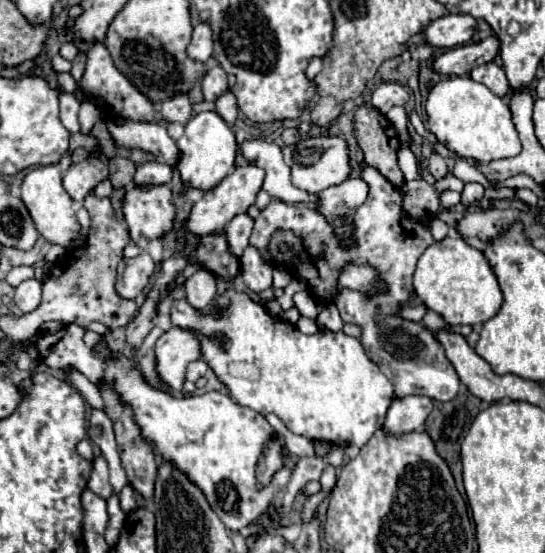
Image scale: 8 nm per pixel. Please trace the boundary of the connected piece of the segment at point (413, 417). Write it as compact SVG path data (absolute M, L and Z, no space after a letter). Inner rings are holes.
M405 396L395 398L391 408L387 410L387 418L383 428L391 434L407 434L419 432L425 428L425 420L433 408L431 398L427 396Z

